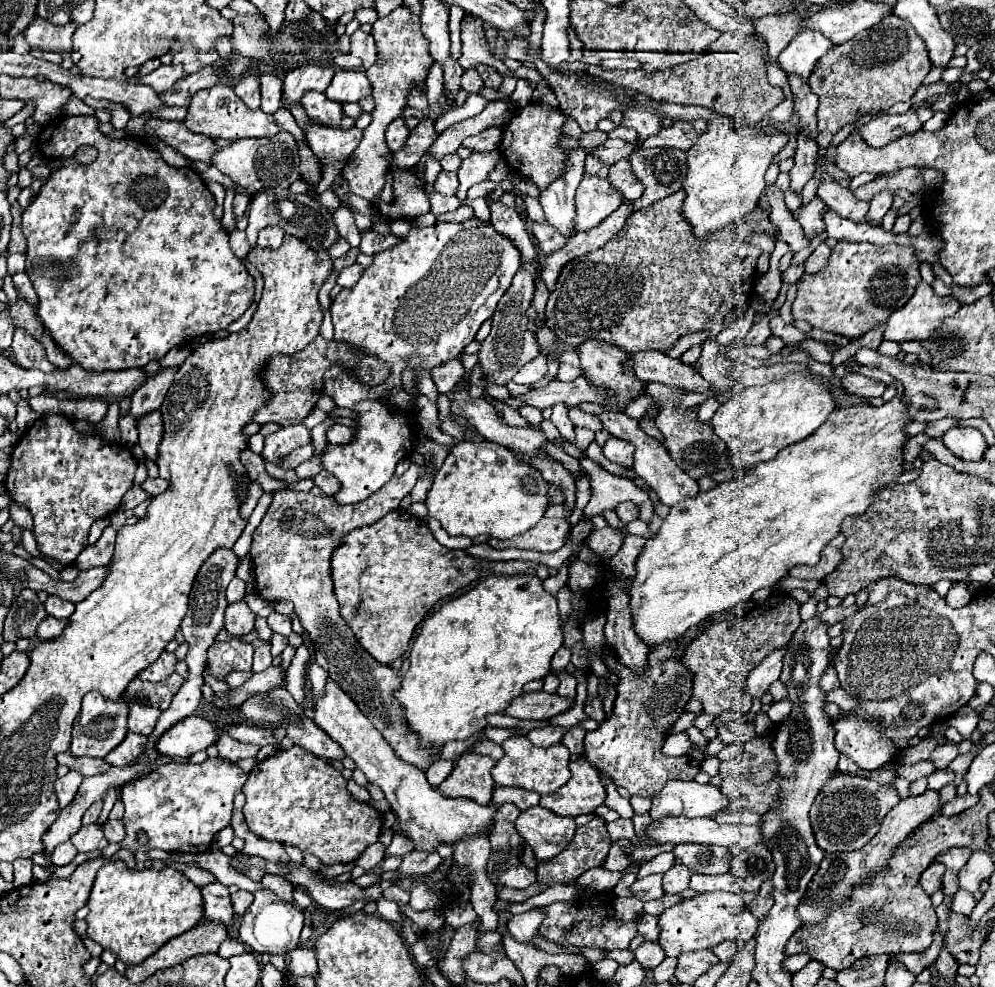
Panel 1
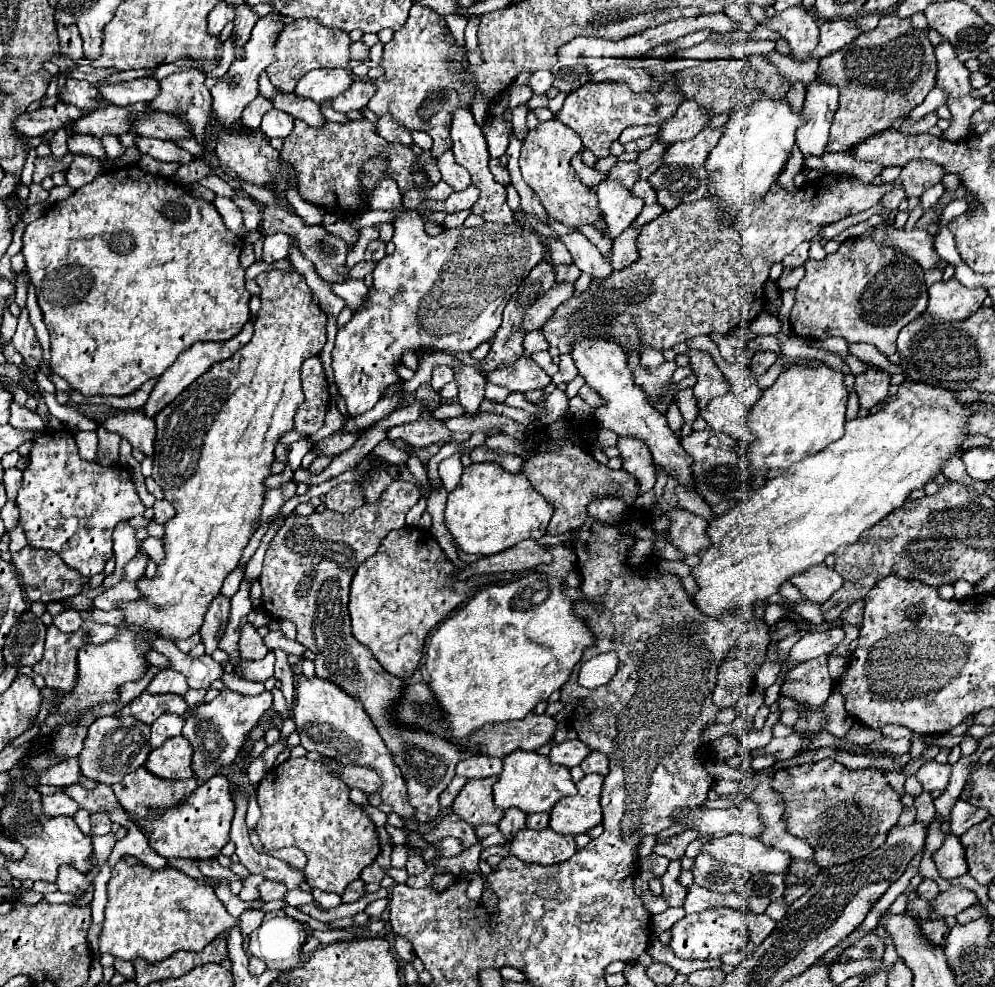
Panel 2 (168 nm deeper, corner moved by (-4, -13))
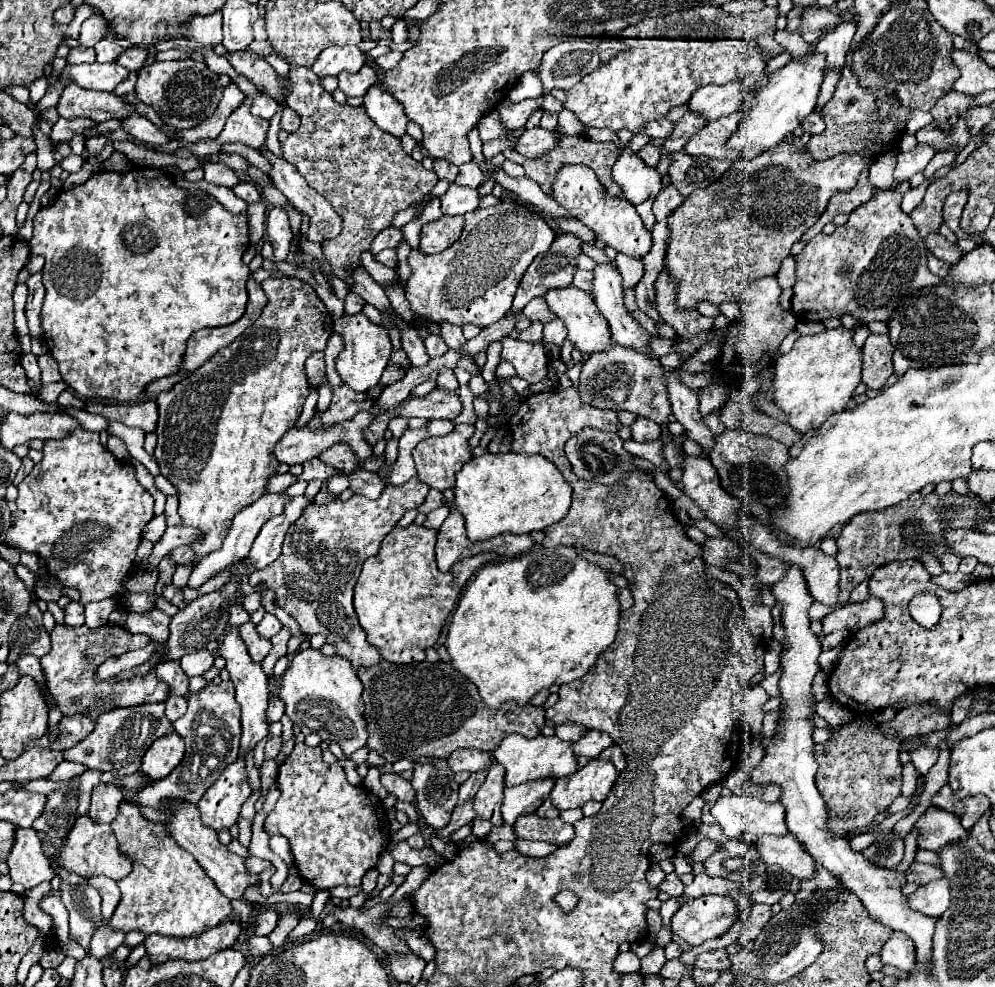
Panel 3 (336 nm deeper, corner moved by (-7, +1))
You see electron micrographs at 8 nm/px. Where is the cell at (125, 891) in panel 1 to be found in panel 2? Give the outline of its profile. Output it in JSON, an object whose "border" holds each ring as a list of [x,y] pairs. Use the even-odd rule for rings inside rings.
{"border":[[[121,860],[107,882],[107,896],[99,952],[109,952],[115,958],[131,962],[143,958],[147,964],[155,964],[179,950],[201,952],[221,932],[239,922],[225,910],[211,886],[203,886],[175,868],[151,870],[127,866]]]}

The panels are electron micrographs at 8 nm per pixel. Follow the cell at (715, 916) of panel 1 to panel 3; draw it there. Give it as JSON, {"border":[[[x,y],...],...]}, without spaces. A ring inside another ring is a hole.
{"border":[[[704,896],[686,902],[672,916],[672,932],[690,946],[718,938],[736,922],[738,906],[730,896]]]}

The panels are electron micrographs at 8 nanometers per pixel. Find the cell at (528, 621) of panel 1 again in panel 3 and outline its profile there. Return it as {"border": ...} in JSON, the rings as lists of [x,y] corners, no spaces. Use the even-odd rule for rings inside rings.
{"border":[[[540,546],[540,548],[532,548],[528,554],[522,554],[518,558],[482,566],[478,570],[478,574],[474,576],[474,580],[464,590],[464,594],[462,594],[462,598],[460,598],[454,614],[452,614],[452,620],[450,620],[446,648],[448,648],[448,654],[452,656],[452,666],[458,672],[462,672],[464,676],[468,676],[478,686],[480,696],[484,698],[488,708],[500,708],[506,700],[516,700],[520,706],[524,706],[542,688],[550,688],[552,684],[566,684],[566,682],[582,678],[596,664],[598,656],[614,642],[616,632],[618,632],[618,620],[620,620],[618,586],[612,582],[610,570],[600,568],[598,564],[586,560],[582,556],[582,552],[584,552],[584,548],[578,548],[578,546],[556,546],[556,548],[542,548]]]}

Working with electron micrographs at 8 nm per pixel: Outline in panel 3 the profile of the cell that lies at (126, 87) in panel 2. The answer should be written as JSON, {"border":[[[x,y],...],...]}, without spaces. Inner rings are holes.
{"border":[[[66,64],[60,72],[60,80],[74,82],[86,90],[104,90],[112,92],[120,82],[126,80],[130,72],[118,64]]]}

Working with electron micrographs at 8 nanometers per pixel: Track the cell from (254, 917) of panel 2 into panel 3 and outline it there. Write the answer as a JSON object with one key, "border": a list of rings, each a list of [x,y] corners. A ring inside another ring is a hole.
{"border":[[[264,910],[256,916],[256,928],[254,928],[254,934],[256,936],[268,936],[274,928],[276,928],[276,922],[278,922],[278,914],[274,910]]]}

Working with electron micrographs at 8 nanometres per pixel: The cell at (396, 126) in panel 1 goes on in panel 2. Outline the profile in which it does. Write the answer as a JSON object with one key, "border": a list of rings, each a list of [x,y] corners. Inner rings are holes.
{"border":[[[379,116],[377,132],[379,132],[379,136],[383,136],[391,144],[395,144],[395,142],[401,142],[405,146],[411,146],[413,144],[411,132],[405,130],[401,124],[397,124],[391,116]]]}

